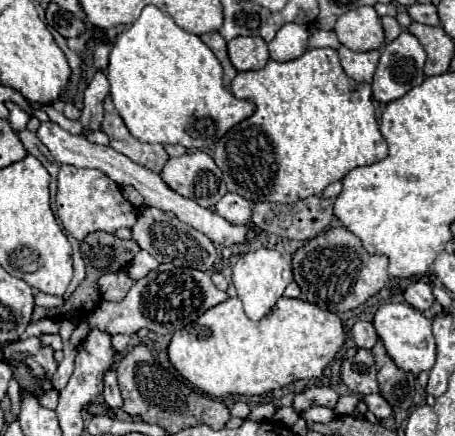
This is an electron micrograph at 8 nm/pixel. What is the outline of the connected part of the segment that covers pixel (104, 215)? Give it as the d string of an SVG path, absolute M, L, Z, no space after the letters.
M62 164L58 172L58 192L56 192L56 212L62 220L62 226L82 242L90 232L102 230L114 234L118 228L132 228L138 216L138 210L126 202L120 186L110 180L100 170L87 170Z

